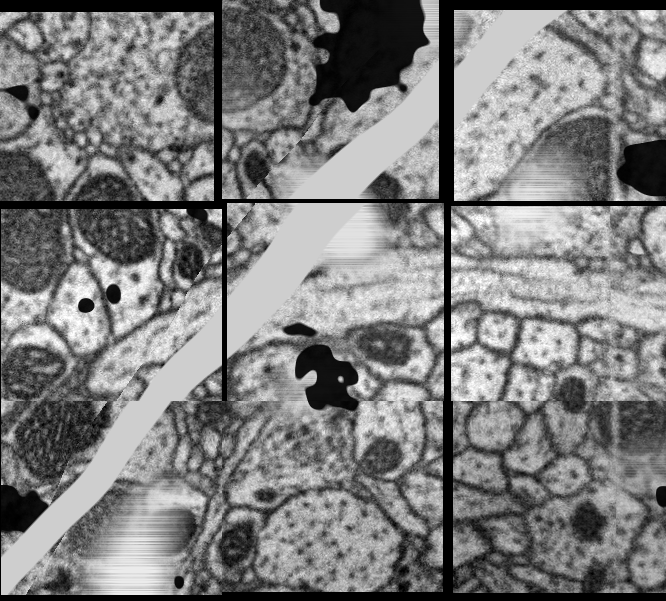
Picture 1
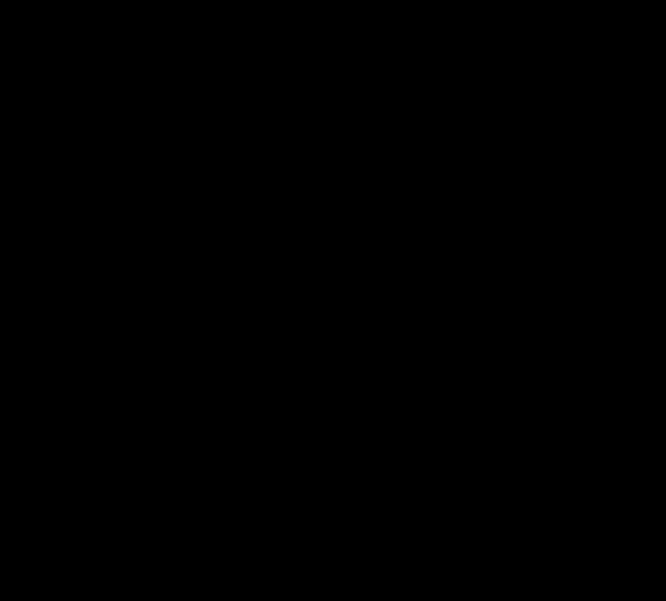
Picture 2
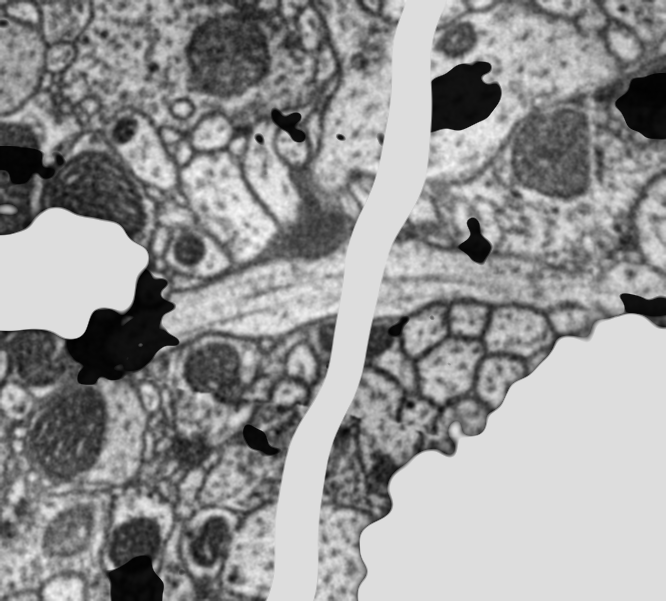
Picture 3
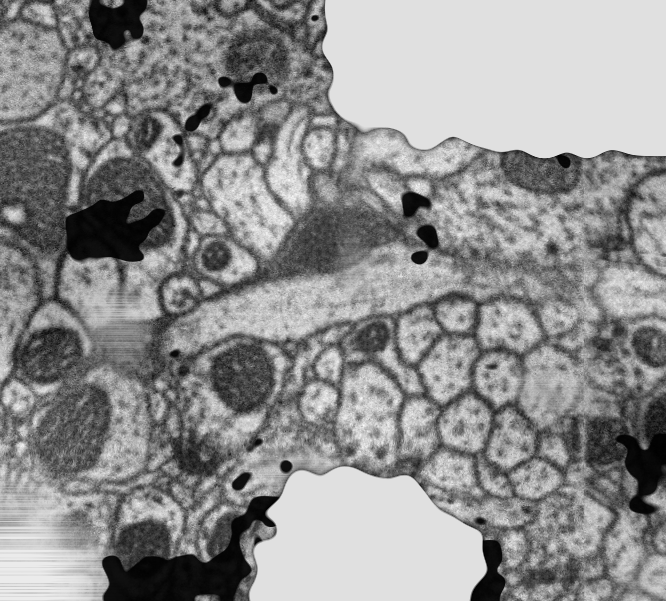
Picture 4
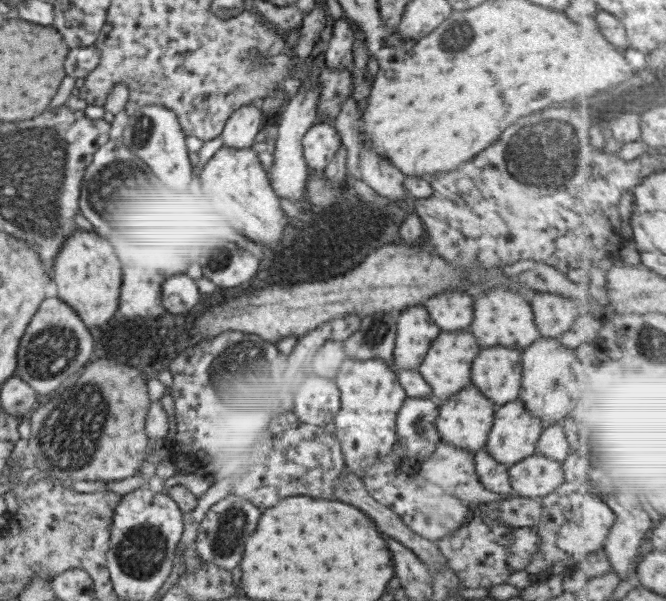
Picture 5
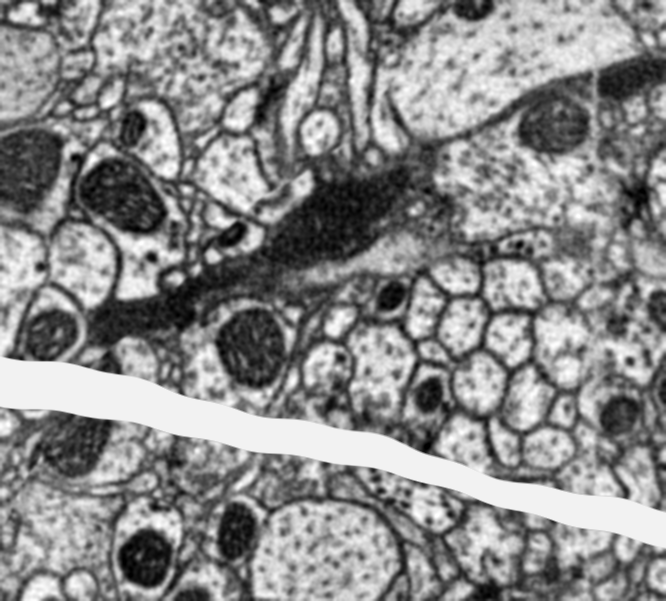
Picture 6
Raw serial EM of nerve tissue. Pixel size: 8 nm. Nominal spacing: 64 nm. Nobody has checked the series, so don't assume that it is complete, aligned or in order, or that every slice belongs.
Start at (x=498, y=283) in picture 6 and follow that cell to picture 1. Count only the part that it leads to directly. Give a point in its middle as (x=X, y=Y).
(x=546, y=345)

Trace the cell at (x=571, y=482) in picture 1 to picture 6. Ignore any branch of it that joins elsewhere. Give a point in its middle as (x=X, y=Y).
(x=549, y=448)

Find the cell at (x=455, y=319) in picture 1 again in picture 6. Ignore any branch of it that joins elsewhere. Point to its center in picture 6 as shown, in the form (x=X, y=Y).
(x=427, y=302)

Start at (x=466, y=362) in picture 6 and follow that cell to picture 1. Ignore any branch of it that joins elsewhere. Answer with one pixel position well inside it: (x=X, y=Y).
(x=492, y=424)

